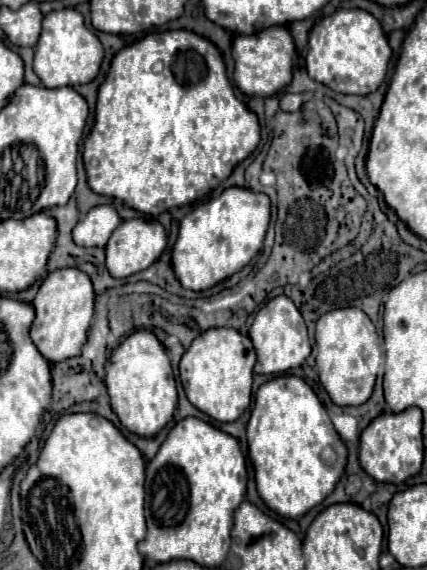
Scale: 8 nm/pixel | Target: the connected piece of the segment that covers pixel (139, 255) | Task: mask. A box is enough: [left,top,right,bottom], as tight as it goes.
[106,218,166,278]

